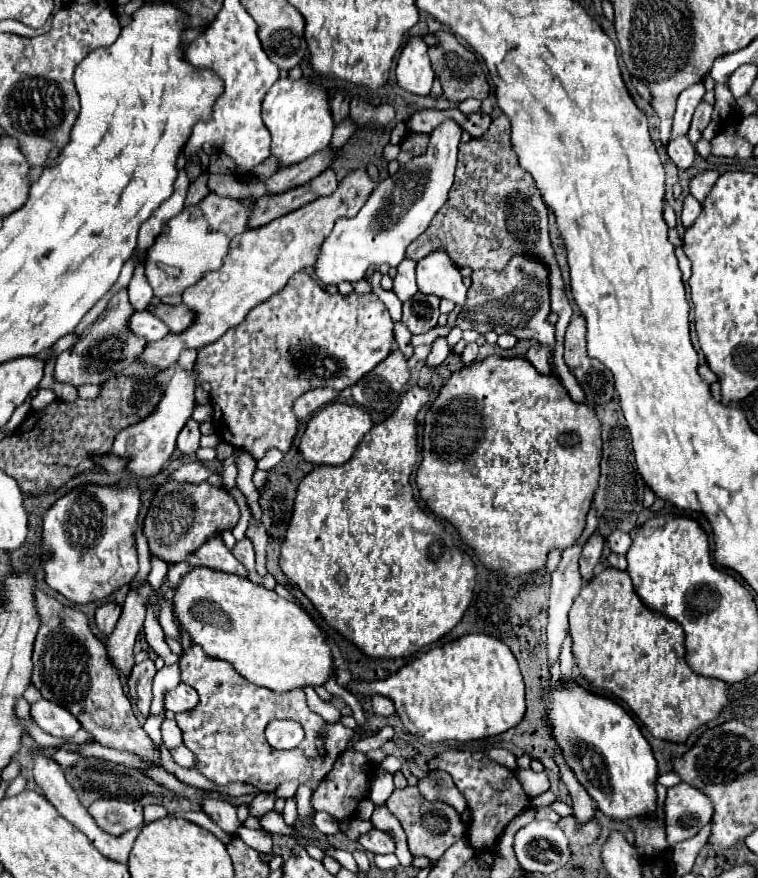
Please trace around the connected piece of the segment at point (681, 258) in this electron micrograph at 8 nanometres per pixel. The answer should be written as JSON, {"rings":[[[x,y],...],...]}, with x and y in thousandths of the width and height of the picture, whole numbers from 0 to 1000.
{"rings":[[[892,281],[892,293],[894,293],[894,300],[897,300],[897,309],[900,309],[900,318],[908,320],[908,315],[913,312],[913,301],[910,295],[902,290],[900,281]]]}

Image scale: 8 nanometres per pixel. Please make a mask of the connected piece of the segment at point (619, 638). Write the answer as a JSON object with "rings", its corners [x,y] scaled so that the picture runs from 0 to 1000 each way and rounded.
{"rings":[[[799,646],[792,655],[770,664],[757,689],[752,694],[752,721],[755,739],[763,751],[765,767],[789,785],[805,787],[813,796],[826,798],[836,814],[855,828],[865,842],[889,846],[905,844],[905,839],[923,826],[945,819],[958,803],[960,780],[950,773],[931,773],[916,767],[902,748],[902,719],[900,714],[873,698],[855,694],[839,678],[831,655],[813,646]]]}

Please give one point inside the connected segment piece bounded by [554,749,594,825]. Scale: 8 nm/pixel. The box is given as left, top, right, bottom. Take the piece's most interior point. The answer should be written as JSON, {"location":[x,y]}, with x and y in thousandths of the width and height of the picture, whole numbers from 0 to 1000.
{"location":[768,915]}

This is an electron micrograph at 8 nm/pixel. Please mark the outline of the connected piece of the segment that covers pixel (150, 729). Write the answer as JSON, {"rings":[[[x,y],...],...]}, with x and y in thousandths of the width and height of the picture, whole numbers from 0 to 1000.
{"rings":[[[214,812],[214,814],[198,814],[195,819],[193,819],[193,826],[190,826],[190,830],[193,830],[193,835],[201,839],[201,844],[206,846],[206,851],[214,851],[214,839],[211,839],[211,826],[214,826],[214,821],[219,819],[219,814]]]}

